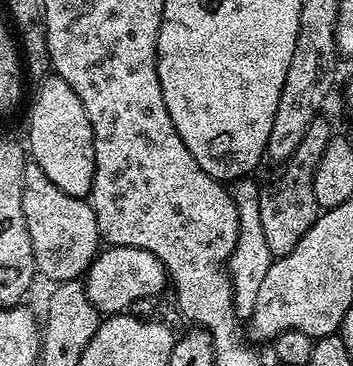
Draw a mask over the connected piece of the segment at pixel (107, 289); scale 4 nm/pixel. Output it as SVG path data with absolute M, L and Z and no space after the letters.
M106 246L97 258L89 264L89 270L83 276L85 291L90 301L101 313L121 313L128 303L136 299L149 299L161 290L166 290L167 276L165 266L155 257L155 253L147 253L147 249L138 247Z

